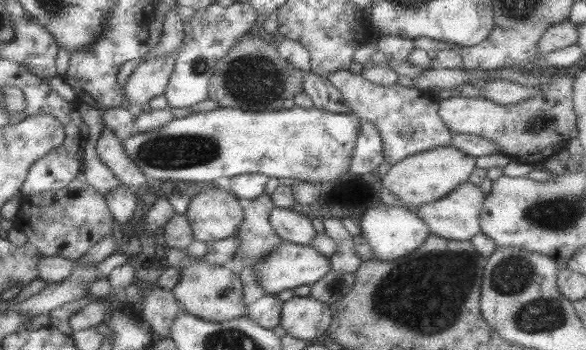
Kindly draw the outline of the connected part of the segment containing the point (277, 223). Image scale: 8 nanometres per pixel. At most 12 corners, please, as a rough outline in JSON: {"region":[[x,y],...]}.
{"region":[[274,206],[272,231],[286,243],[308,246],[316,234],[310,217]]}

